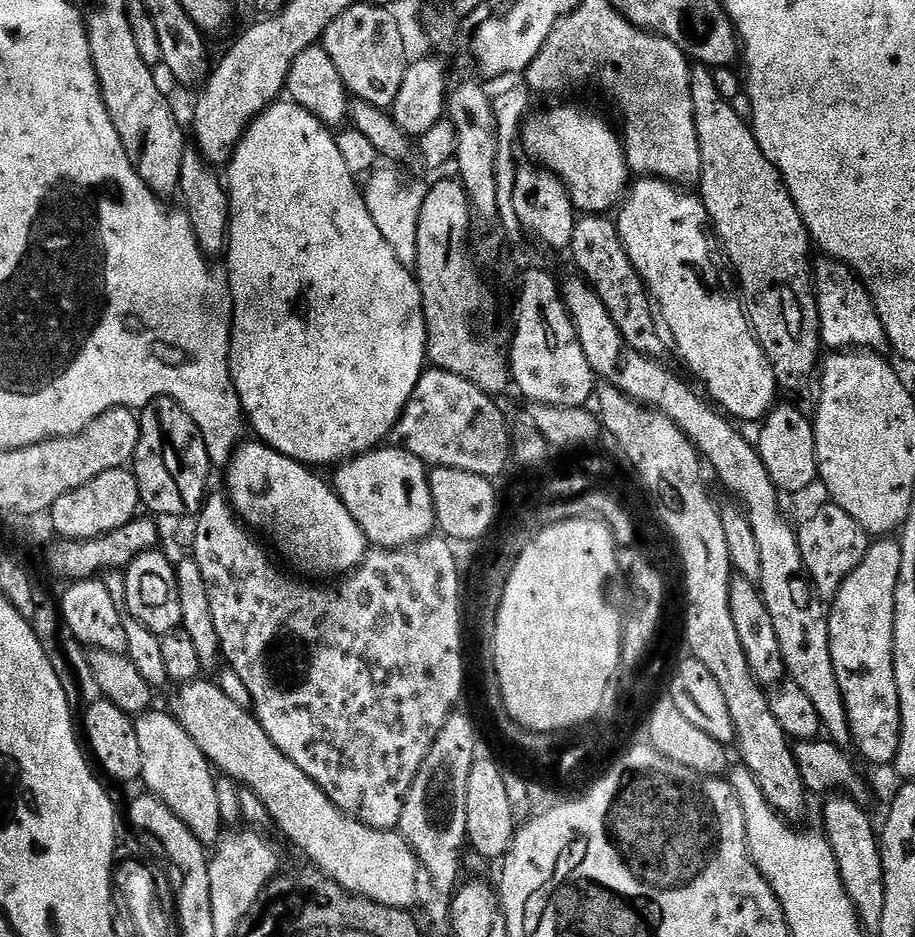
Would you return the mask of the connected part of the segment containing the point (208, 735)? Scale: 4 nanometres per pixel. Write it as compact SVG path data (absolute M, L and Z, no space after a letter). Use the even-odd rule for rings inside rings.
M201 678L179 685L172 696L170 712L186 730L186 734L194 738L198 750L202 750L213 769L229 776L238 785L254 790L254 794L262 798L262 806L266 806L272 824L280 827L281 834L302 855L309 856L316 863L313 865L329 880L341 884L347 892L365 896L366 899L387 908L411 909L415 900L417 903L418 893L422 888L422 869L416 851L404 841L399 831L383 832L345 814L334 802L330 802L328 795L305 772L298 770L298 766L294 766L294 762L286 758L286 754L282 754L282 750L278 750L278 746L274 746L274 742L270 742L270 734L262 730L262 726L249 709L235 704L227 694L222 694L219 683L212 681L211 684L208 680L211 679Z

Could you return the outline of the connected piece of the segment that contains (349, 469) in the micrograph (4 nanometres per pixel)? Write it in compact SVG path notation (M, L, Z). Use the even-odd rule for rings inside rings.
M381 446L363 456L354 456L335 469L334 487L340 501L350 510L354 522L364 532L369 545L378 548L406 548L415 546L419 540L429 539L436 528L436 507L432 487L428 481L429 465L399 446Z

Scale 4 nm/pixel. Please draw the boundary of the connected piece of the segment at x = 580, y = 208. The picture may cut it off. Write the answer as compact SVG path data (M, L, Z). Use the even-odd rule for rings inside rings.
M552 108L549 112L529 115L524 121L522 133L522 152L529 156L541 169L558 177L568 187L572 205L580 214L608 214L619 209L628 195L630 173L628 159L624 153L623 139L603 120L584 108Z

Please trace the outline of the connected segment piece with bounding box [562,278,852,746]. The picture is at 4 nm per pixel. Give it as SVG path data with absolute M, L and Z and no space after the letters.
M575 279L568 285L565 283L562 292L564 304L576 326L578 342L582 342L582 354L586 354L586 362L590 362L593 373L607 387L616 388L630 399L673 420L706 461L707 467L711 471L713 468L717 478L737 496L735 499L739 507L747 512L754 538L758 541L758 551L762 557L758 587L774 620L787 679L793 680L810 697L810 702L814 702L814 710L818 710L820 727L827 739L833 744L847 745L852 740L852 727L838 678L834 674L834 662L830 658L829 609L816 593L804 568L802 550L796 537L797 529L791 528L787 518L780 513L781 493L774 486L770 474L766 474L766 466L756 451L755 443L736 432L737 425L723 411L713 407L699 391L696 393L686 381L667 372L659 359L643 356L634 350L634 346L622 338L622 330L618 330L614 318L610 318L610 310L602 306L602 298L598 298L596 291L583 279Z

